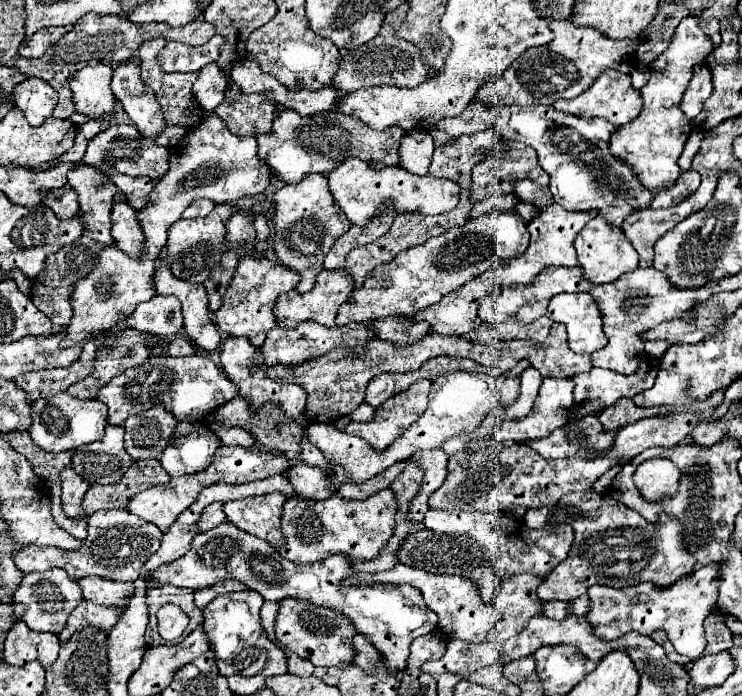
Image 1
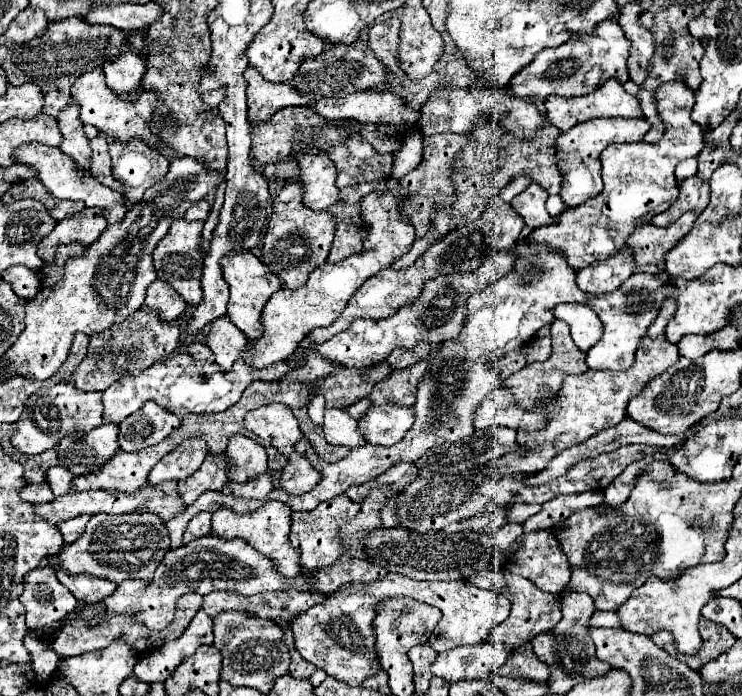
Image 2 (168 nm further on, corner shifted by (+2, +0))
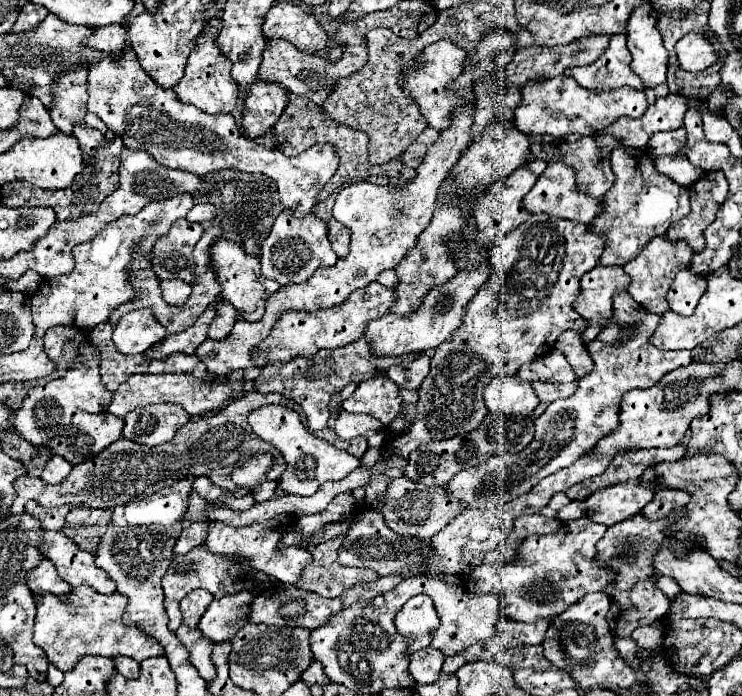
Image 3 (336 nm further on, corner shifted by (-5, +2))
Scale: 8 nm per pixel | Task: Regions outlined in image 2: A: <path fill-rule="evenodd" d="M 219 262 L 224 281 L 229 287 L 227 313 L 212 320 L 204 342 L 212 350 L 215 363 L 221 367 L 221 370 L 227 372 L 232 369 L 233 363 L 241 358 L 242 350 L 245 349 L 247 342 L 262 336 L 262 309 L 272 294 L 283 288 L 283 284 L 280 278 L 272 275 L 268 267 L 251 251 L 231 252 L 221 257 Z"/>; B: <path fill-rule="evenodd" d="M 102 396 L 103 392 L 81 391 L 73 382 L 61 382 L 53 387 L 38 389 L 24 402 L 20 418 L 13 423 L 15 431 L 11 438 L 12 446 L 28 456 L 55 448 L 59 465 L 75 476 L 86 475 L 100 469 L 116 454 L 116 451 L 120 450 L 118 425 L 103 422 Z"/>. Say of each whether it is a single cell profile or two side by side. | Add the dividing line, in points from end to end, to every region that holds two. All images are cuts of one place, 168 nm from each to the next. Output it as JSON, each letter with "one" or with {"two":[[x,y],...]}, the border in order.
{"A":{"two":[[225,313],[231,322],[249,339]]},"B":{"two":[[103,423],[85,432],[69,432],[55,447]]}}

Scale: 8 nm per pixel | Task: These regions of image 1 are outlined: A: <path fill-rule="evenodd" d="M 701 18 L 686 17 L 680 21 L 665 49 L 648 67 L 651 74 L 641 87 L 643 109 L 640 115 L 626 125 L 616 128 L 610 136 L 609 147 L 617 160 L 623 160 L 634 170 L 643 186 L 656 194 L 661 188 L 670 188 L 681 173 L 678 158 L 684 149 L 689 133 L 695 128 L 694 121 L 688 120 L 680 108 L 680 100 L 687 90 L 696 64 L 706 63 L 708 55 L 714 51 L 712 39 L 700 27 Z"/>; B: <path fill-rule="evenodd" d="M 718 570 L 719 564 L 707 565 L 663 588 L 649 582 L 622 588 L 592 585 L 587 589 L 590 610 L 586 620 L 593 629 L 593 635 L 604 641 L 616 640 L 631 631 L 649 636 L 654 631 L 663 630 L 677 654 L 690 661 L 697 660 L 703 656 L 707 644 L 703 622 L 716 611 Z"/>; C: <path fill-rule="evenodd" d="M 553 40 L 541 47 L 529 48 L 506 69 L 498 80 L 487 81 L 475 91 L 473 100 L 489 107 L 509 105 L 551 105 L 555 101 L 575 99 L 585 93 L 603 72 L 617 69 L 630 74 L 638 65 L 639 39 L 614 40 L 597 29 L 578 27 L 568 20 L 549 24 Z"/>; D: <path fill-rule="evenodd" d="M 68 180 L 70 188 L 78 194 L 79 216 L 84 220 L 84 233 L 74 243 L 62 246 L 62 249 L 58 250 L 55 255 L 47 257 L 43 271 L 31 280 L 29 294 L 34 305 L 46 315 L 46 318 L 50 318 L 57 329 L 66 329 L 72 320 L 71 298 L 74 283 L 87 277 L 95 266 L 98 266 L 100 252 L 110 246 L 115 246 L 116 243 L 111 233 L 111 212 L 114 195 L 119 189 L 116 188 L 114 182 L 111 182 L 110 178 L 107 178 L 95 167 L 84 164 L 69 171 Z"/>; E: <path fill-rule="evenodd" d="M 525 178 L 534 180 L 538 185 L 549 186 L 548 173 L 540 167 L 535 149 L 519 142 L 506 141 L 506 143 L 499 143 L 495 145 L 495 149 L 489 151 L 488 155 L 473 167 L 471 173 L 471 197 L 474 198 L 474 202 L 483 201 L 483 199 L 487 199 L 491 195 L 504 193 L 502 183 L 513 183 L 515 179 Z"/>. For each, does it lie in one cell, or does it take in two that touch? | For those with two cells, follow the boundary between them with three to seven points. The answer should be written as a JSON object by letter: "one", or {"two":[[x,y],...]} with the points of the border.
{"A":"one","B":"one","C":"one","D":"one","E":"one"}

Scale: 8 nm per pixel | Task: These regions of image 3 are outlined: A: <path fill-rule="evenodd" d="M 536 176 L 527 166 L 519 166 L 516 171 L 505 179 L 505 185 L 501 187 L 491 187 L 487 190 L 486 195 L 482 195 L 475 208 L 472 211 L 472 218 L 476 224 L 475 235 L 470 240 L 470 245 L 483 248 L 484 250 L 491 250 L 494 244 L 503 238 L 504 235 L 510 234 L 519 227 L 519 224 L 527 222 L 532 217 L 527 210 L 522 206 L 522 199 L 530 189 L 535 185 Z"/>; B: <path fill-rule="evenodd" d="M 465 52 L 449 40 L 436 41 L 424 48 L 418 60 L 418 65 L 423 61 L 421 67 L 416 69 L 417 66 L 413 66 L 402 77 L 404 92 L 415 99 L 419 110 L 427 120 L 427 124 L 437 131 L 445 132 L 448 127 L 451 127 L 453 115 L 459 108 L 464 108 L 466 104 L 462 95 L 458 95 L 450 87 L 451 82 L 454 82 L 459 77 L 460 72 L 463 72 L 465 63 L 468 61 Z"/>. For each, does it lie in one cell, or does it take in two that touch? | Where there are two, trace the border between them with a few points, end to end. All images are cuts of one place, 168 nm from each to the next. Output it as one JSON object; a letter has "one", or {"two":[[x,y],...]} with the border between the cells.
{"A":"one","B":"one"}

